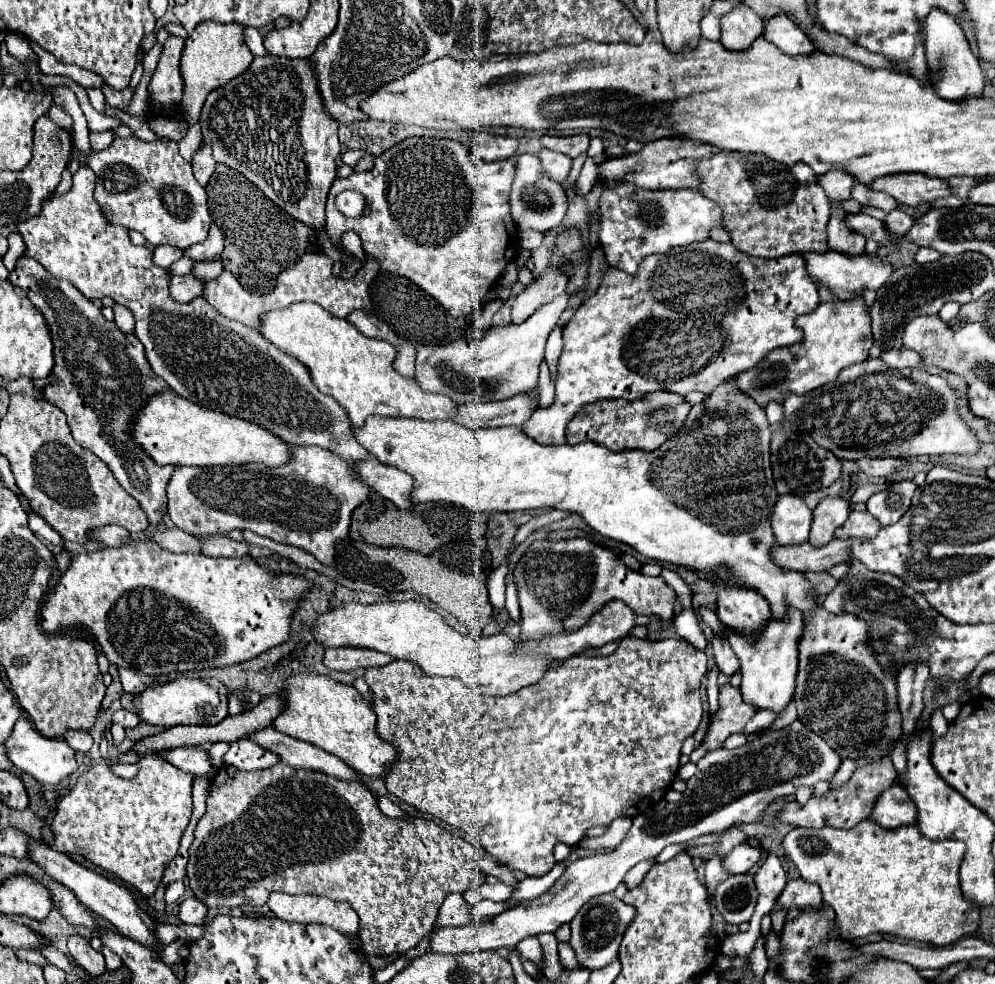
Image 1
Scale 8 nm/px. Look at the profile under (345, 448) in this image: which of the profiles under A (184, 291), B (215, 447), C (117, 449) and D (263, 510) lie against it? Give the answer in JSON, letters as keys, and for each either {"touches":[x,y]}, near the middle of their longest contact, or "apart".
{"A":{"touches":[175,299]},"B":{"touches":[232,415]},"C":{"touches":[57,277]},"D":{"touches":[327,449]}}

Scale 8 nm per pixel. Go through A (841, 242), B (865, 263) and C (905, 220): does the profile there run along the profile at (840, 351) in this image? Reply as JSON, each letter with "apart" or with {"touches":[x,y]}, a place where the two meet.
{"A":"apart","B":{"touches":[847,300]},"C":"apart"}

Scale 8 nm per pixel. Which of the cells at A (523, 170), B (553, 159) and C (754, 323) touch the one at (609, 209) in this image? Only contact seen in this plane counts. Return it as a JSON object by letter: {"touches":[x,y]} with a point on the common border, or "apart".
{"A":"apart","B":"apart","C":{"touches":[655,253]}}

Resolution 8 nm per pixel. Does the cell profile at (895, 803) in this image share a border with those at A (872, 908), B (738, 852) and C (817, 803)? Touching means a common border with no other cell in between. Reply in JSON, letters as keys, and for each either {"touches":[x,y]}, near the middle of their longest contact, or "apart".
{"A":{"touches":[888,828]},"B":"apart","C":{"touches":[879,797]}}

